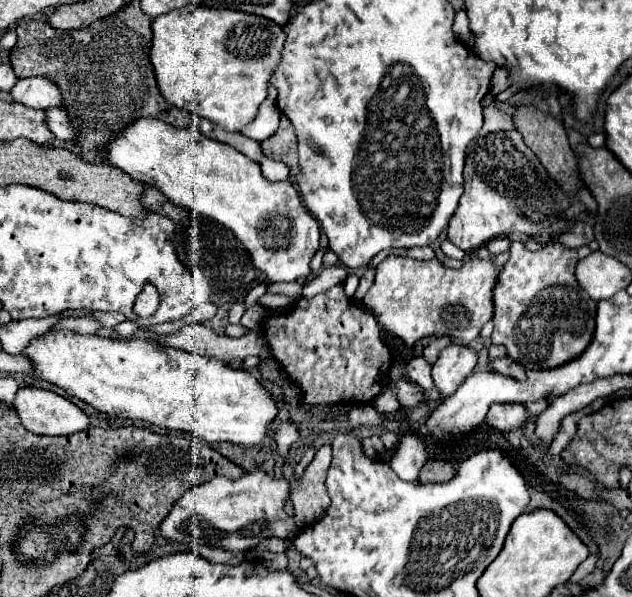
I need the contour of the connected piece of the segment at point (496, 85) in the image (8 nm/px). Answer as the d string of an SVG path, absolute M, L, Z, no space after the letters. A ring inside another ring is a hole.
M497 69L493 73L493 79L491 79L491 93L499 95L501 91L505 91L509 87L509 79L507 77L509 77L507 69Z

